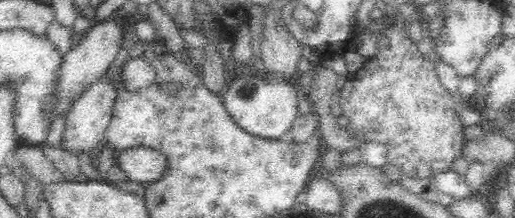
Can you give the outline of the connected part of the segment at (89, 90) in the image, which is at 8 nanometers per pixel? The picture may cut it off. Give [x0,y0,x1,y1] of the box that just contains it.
[64,71,118,153]

